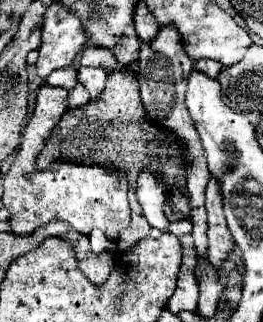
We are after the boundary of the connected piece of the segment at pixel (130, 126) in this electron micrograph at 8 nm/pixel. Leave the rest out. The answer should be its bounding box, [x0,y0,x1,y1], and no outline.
[36,68,186,253]

